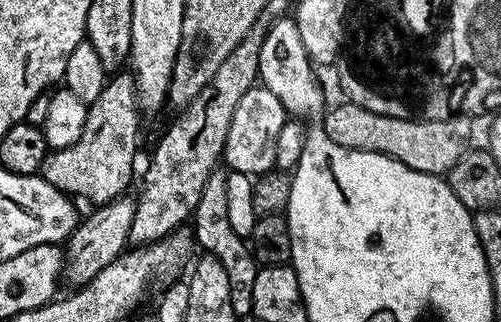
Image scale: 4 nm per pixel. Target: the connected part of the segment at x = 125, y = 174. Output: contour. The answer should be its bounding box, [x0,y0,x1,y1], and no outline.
[41,74,141,206]

